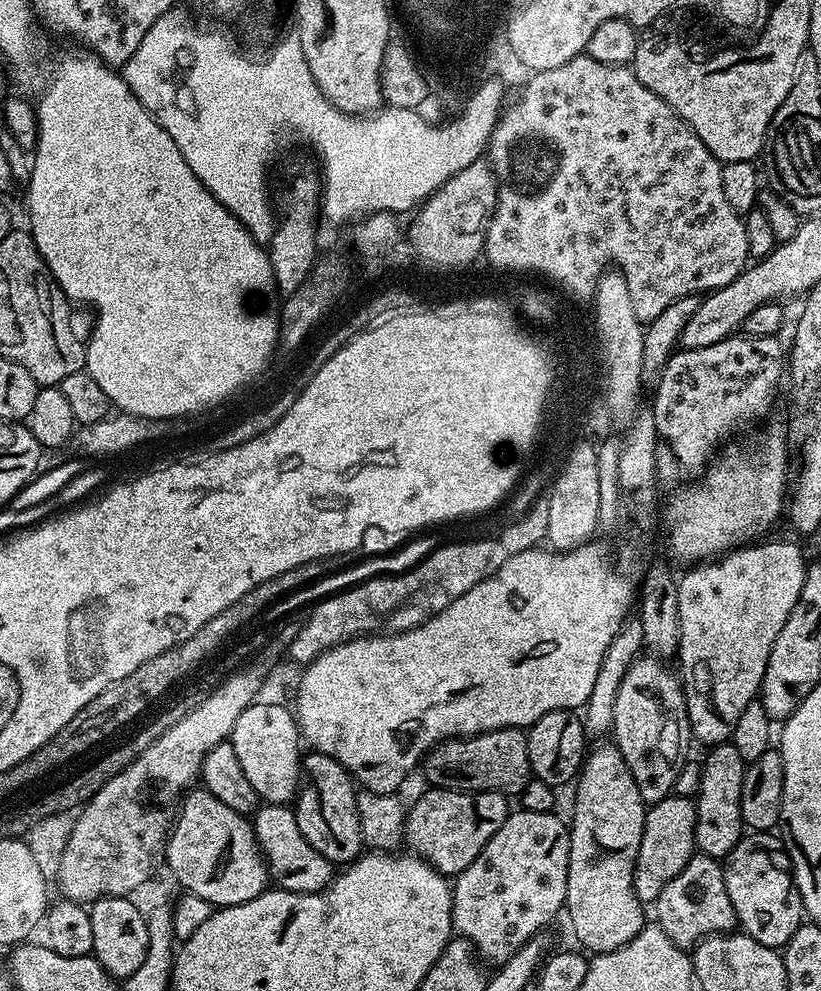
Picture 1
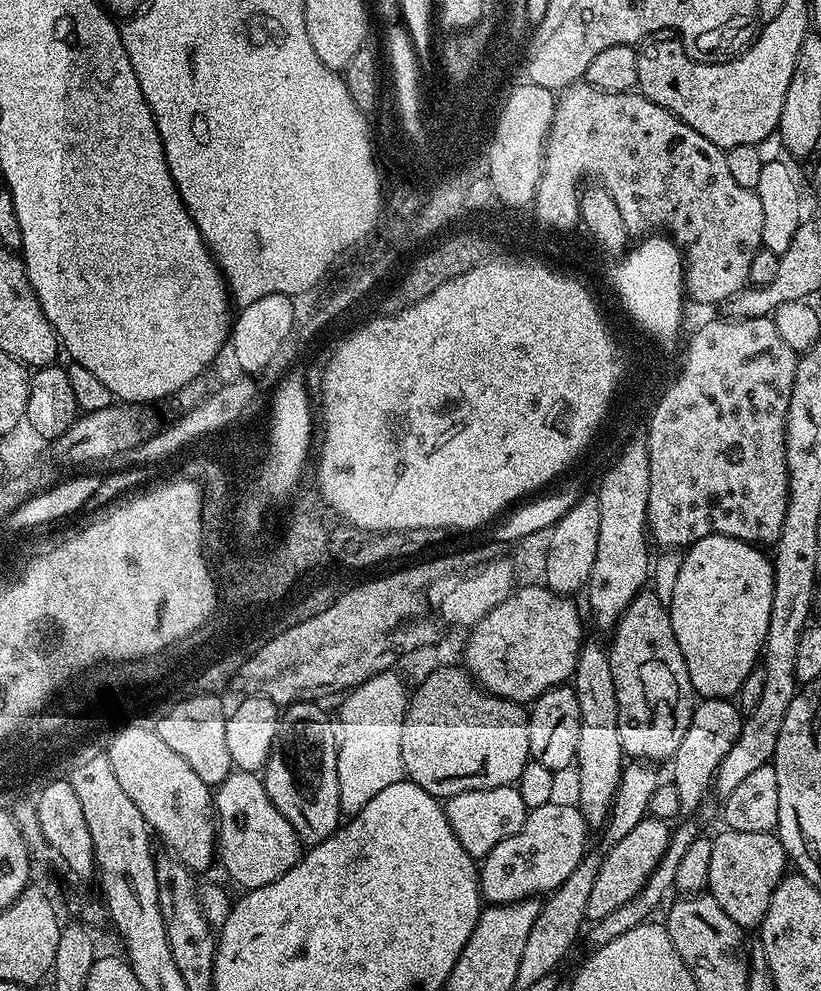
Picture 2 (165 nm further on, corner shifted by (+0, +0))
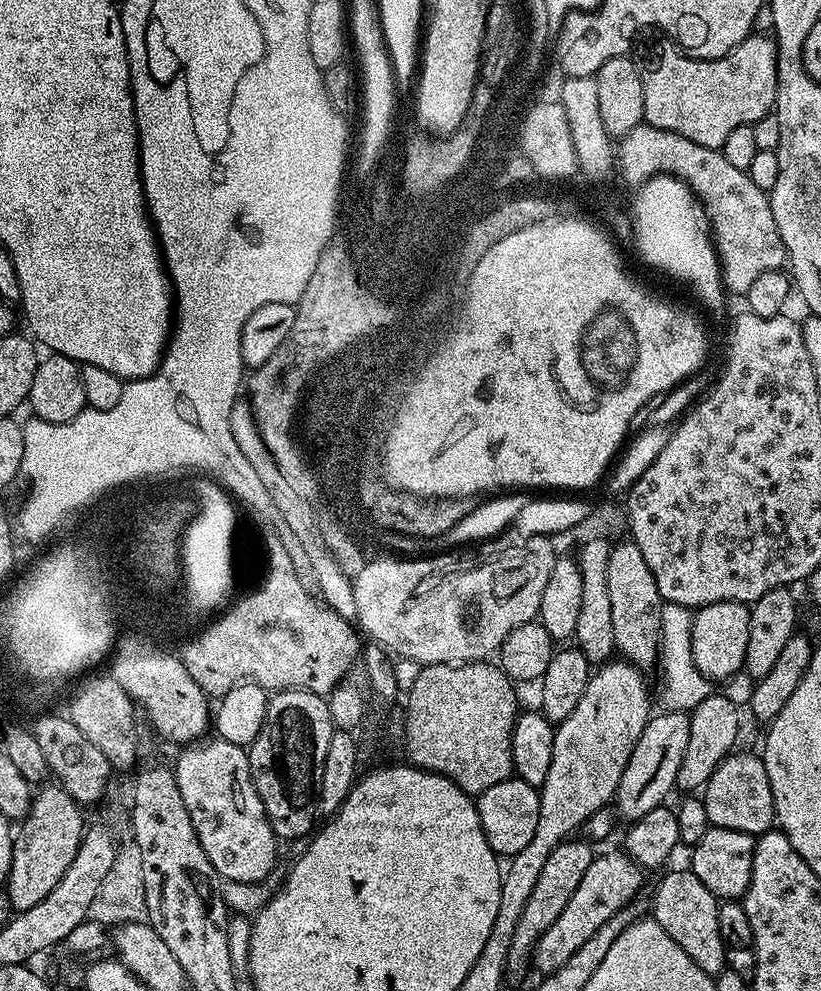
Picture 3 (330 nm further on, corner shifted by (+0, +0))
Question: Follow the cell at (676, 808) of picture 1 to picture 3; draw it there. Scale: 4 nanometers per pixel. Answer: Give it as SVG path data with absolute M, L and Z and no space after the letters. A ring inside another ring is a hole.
M623 850L593 855L586 874L582 874L582 882L578 882L578 890L574 890L570 902L566 902L562 914L558 914L554 926L547 928L538 938L532 950L534 968L540 974L547 974L562 966L562 962L566 962L566 958L570 958L570 954L590 938L590 934L597 932L603 924L610 922L610 918L614 918L614 914L618 914L618 910L637 899L636 891L644 884L643 875L640 865L635 864Z

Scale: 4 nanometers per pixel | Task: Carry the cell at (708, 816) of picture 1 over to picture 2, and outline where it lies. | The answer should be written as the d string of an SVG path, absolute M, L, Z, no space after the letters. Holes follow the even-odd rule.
M701 699L692 711L692 721L686 730L686 738L678 742L678 750L672 755L670 767L672 776L670 783L678 790L680 811L684 814L696 814L700 803L713 791L716 783L716 771L722 758L730 754L730 746L738 742L742 713L731 699L706 700Z

